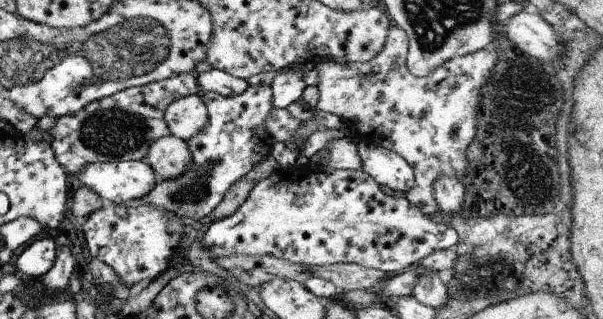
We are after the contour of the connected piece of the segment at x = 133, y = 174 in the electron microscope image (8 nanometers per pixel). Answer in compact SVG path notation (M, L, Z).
M141 160L87 164L78 175L77 180L86 188L96 191L103 200L123 205L139 203L139 200L144 198L158 182L153 169L145 161Z

